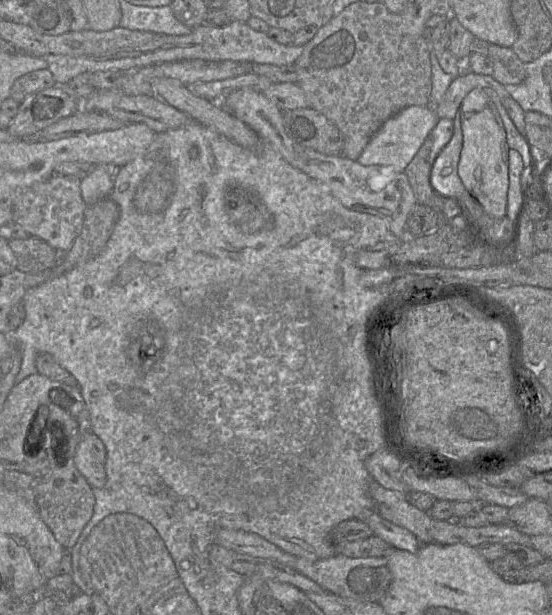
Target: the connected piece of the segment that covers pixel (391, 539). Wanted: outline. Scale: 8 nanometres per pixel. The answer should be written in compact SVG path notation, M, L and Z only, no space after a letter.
M376 510L354 519L363 520L372 530L390 546L415 553L422 545L421 541L409 530L382 518Z

